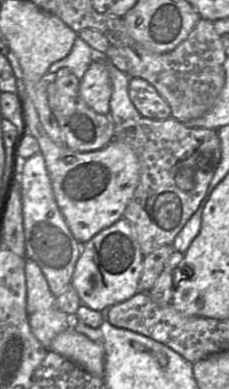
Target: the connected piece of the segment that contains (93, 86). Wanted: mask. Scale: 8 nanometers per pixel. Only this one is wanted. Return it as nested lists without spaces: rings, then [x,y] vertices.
[[[93,61],[80,80],[78,95],[95,112],[109,115],[112,82],[102,61]]]

